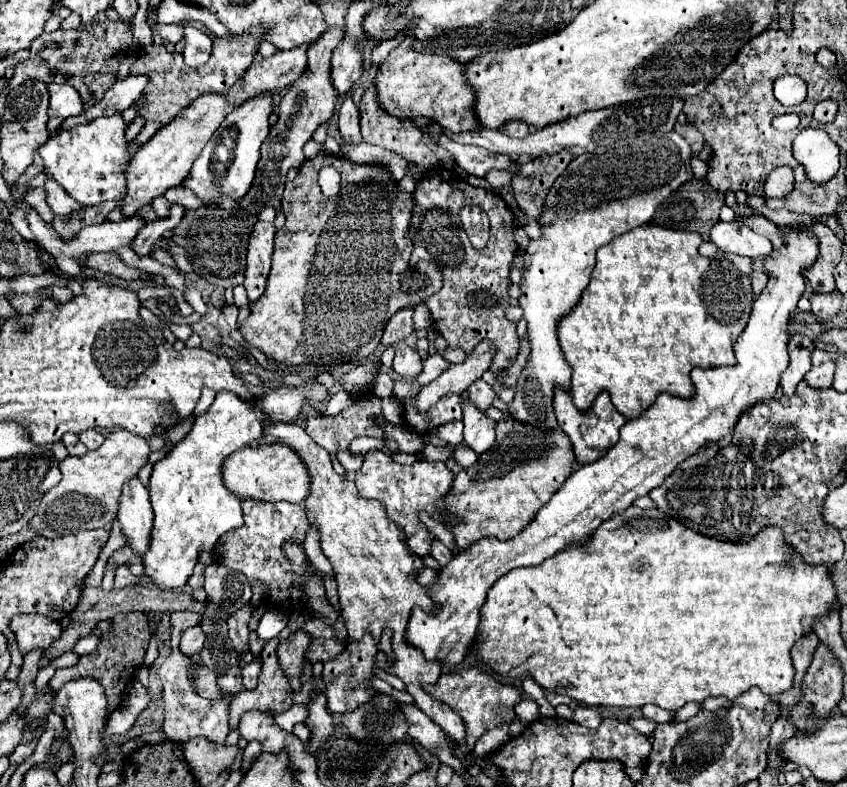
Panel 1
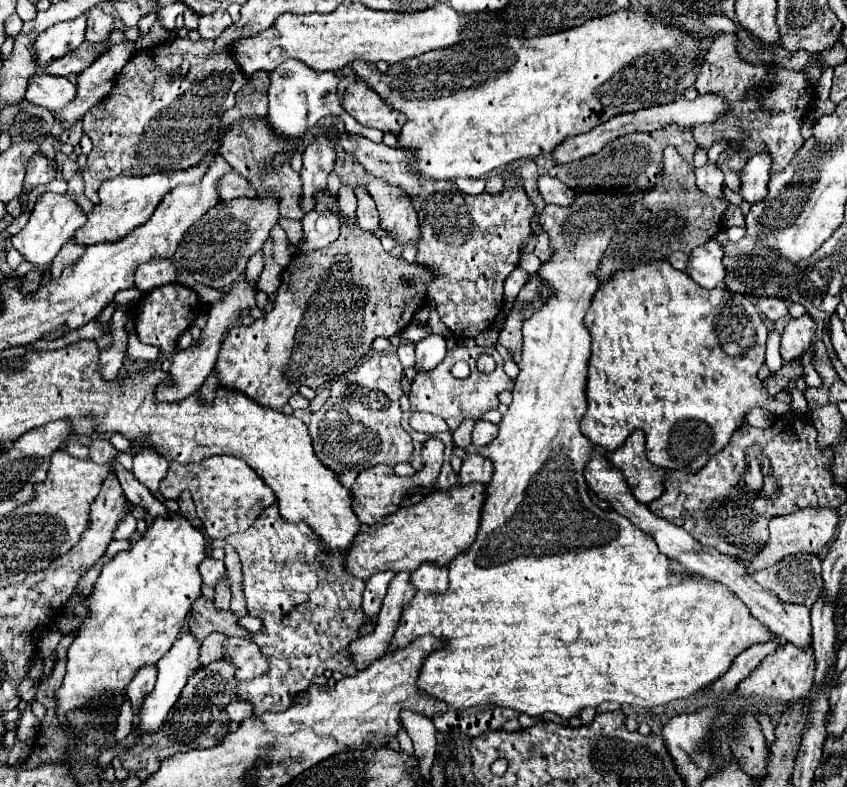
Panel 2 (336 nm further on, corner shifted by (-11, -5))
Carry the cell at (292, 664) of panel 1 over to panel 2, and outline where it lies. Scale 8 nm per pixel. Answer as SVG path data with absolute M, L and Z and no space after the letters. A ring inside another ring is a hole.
M227 637L223 647L225 659L231 661L231 665L235 667L237 681L247 681L267 673L267 661L263 659L259 647L253 641L241 637Z

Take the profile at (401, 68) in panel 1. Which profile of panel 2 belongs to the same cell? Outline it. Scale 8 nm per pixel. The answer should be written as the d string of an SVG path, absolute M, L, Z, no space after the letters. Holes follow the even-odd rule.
M357 81L345 89L345 95L341 97L341 107L361 125L379 129L383 133L399 133L405 123L403 113L385 105L373 89L367 89L363 81Z

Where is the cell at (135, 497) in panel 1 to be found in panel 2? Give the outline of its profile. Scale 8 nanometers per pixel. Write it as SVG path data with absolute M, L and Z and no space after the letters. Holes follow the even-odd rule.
M143 447L135 457L133 457L133 473L135 477L151 491L159 491L159 481L165 477L169 463L165 457L155 453L153 449Z

